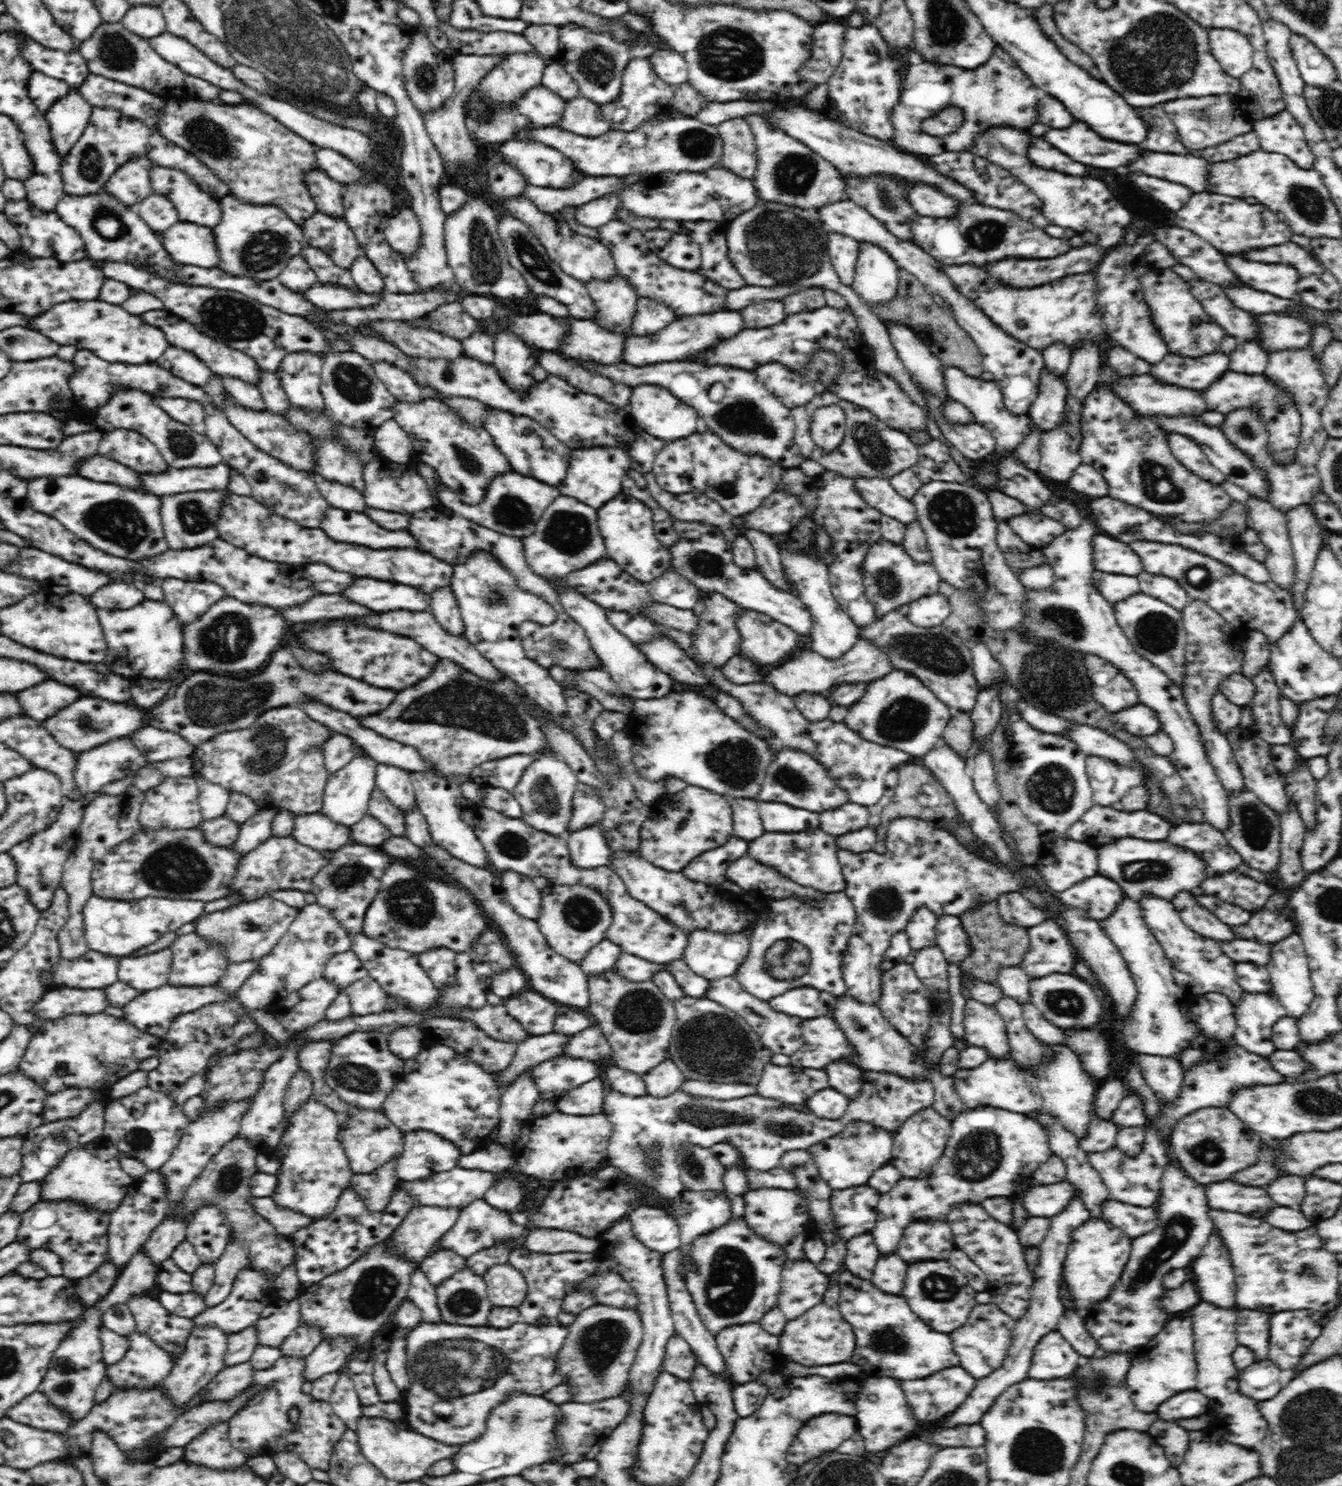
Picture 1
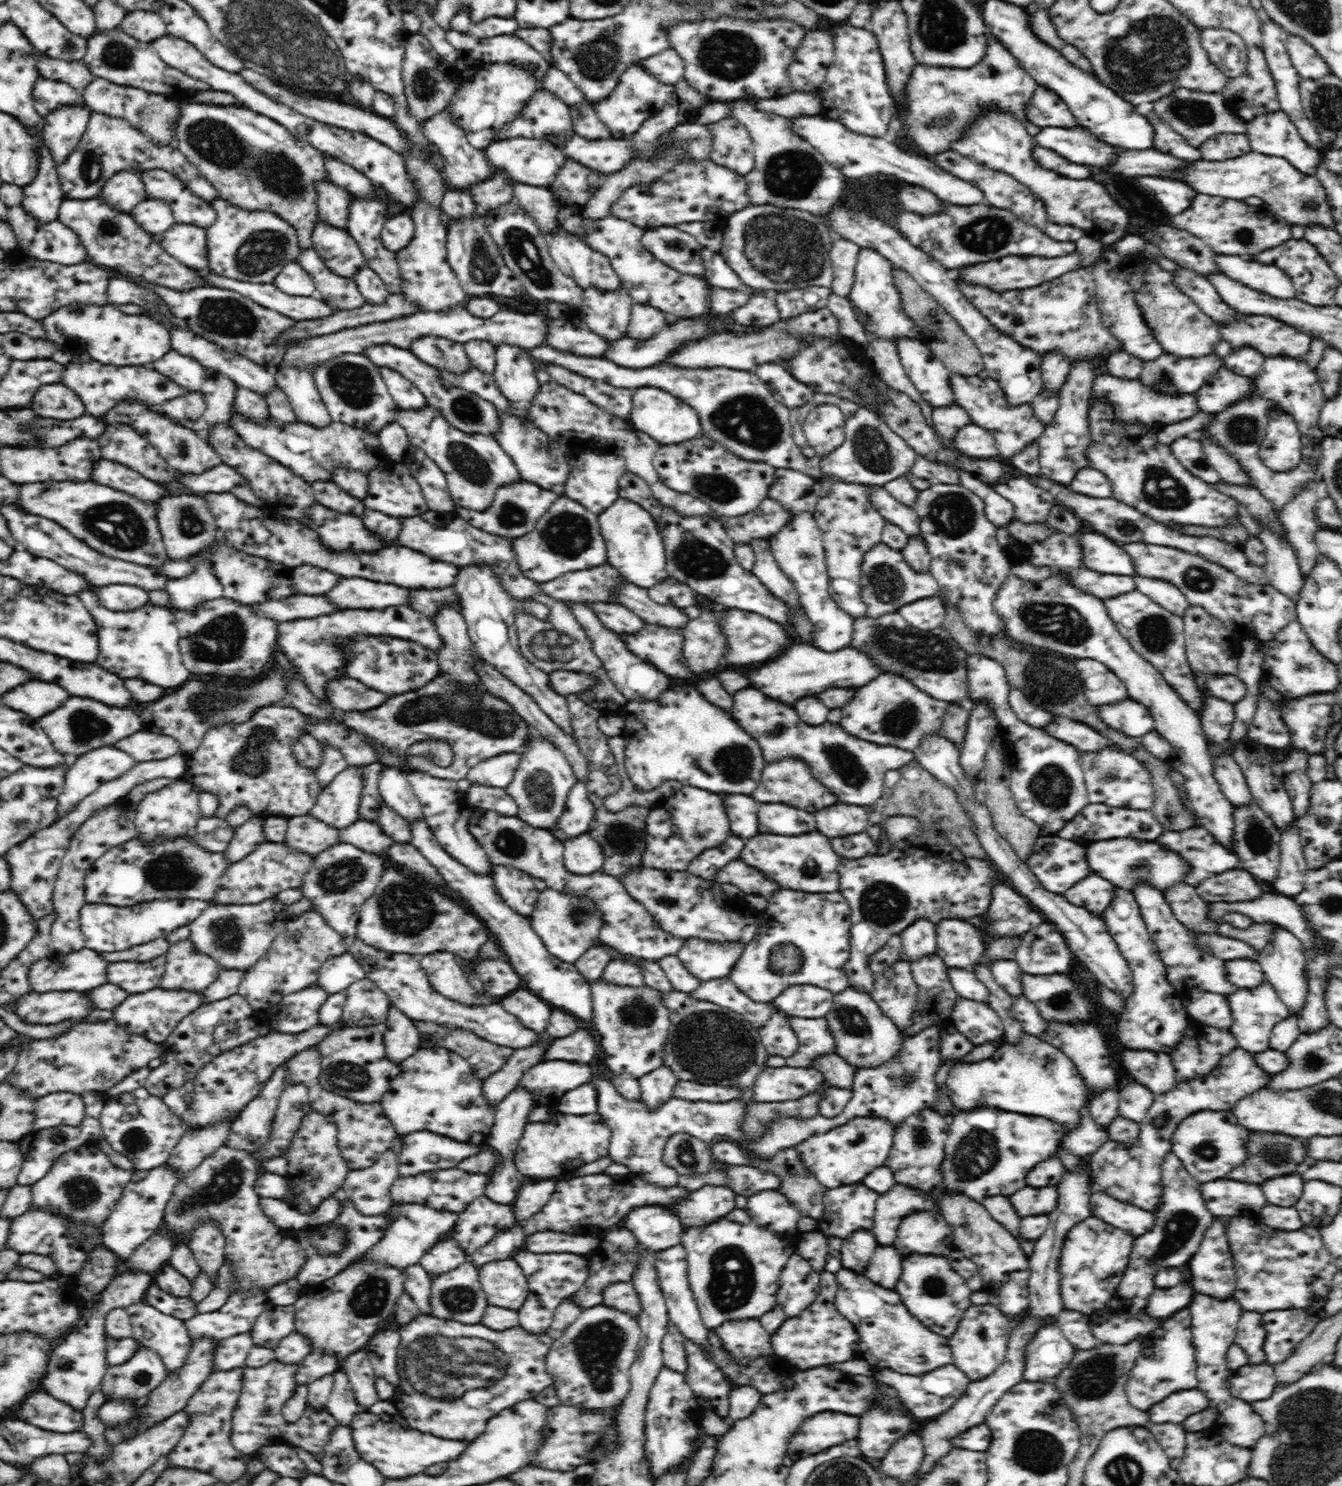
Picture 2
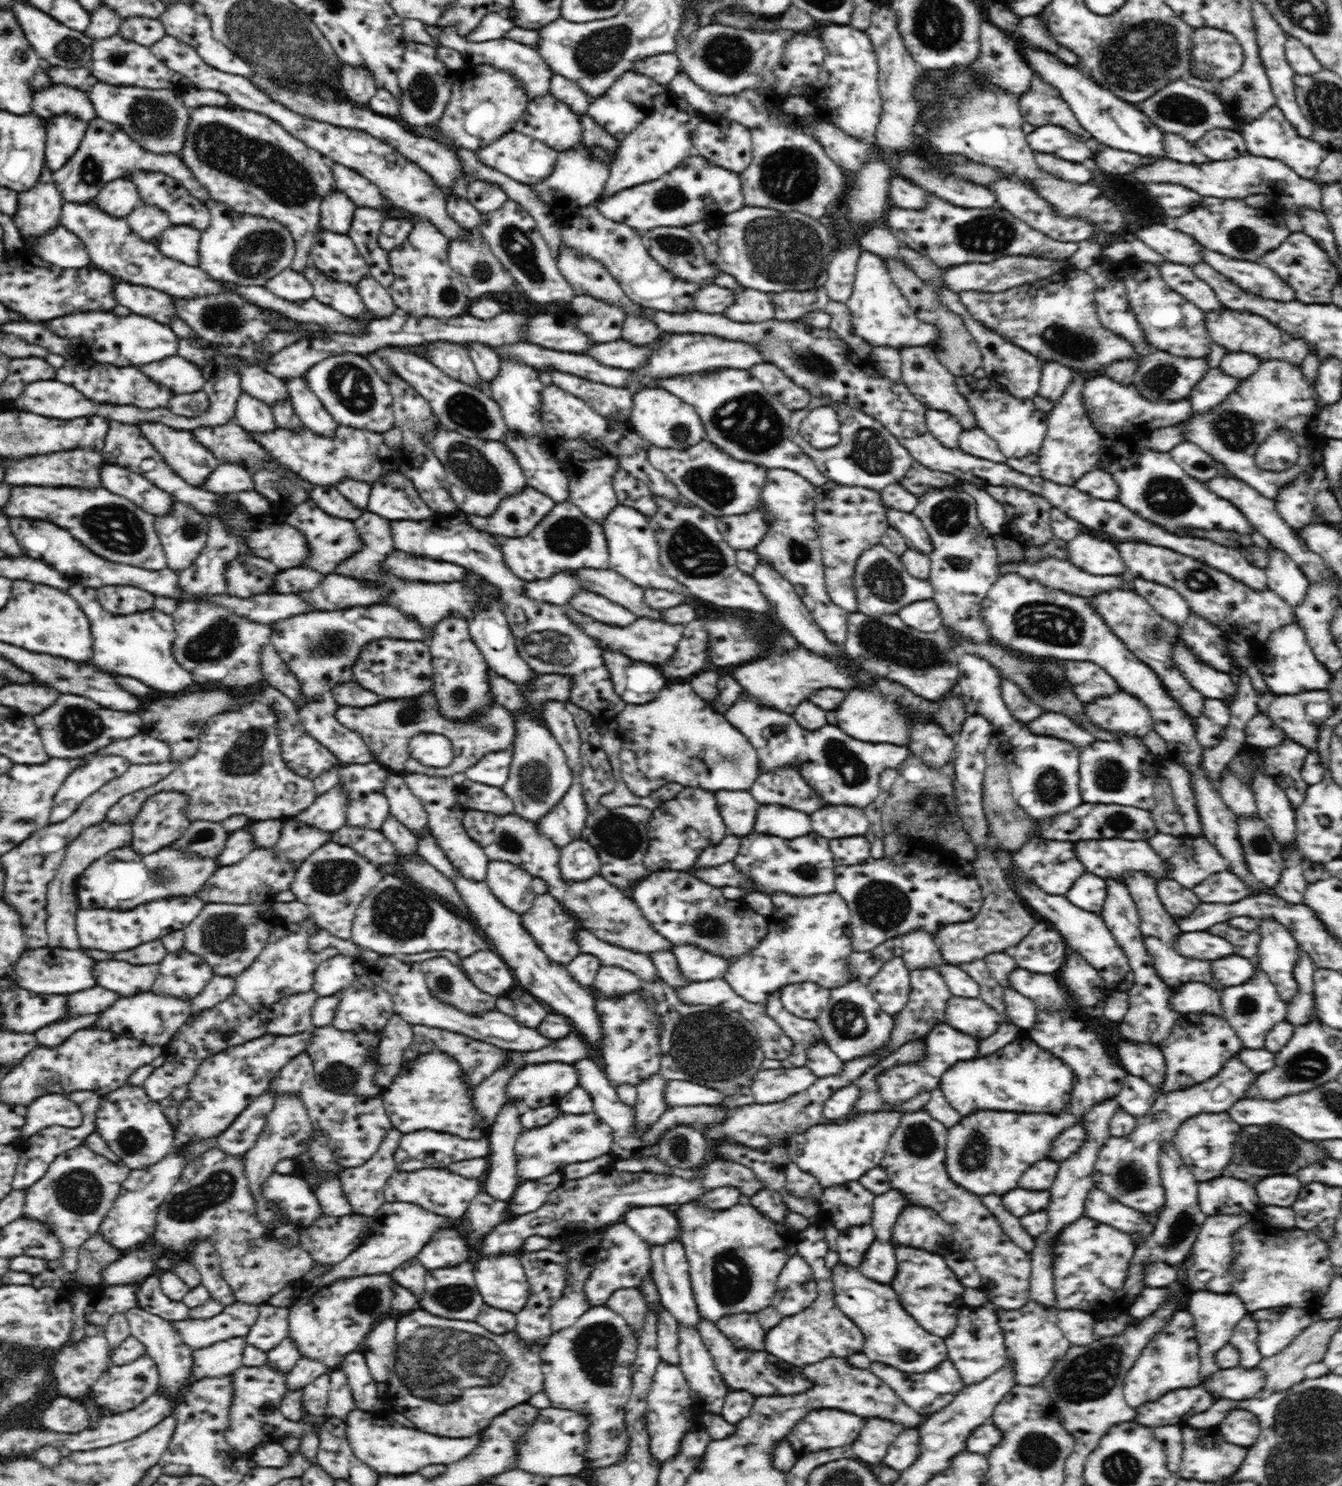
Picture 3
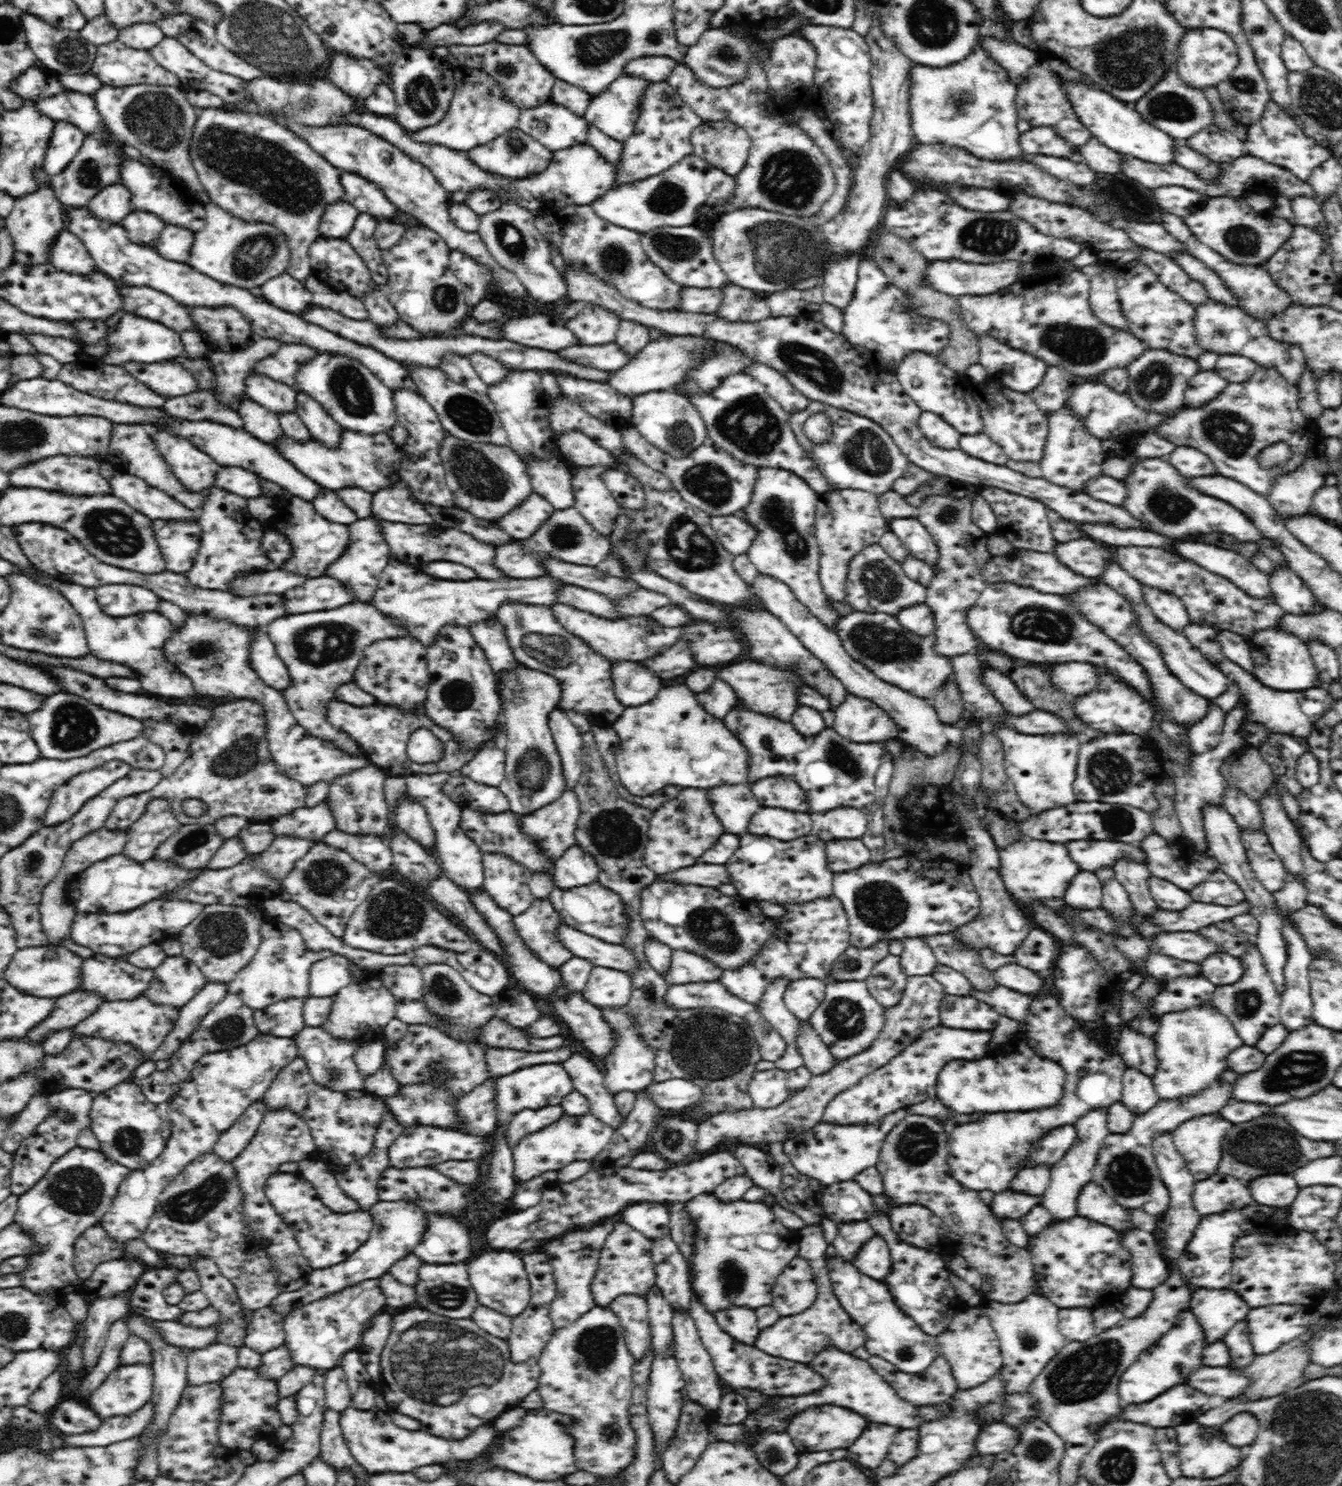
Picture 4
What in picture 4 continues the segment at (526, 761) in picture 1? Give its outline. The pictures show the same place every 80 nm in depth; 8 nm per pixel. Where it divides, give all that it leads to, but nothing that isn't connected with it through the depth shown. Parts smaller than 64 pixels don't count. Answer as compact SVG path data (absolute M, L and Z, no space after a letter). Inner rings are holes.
M482 748L459 770L461 775L472 781L498 787L504 780L505 752L502 749Z

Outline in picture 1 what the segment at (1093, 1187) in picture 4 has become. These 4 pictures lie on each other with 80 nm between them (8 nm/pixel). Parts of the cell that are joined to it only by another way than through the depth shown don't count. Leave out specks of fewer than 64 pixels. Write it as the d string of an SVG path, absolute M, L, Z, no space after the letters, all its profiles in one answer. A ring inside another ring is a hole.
M1114 1199L1102 1202L1101 1211L1106 1221L1124 1230L1130 1238L1152 1232L1158 1222L1157 1208L1134 1206Z

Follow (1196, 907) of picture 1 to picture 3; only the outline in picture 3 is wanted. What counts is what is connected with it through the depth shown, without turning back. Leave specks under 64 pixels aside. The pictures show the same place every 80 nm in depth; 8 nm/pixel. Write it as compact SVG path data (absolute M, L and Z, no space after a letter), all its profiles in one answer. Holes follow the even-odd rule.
M1160 879L1156 886L1163 907L1174 917L1185 917L1202 903L1193 889L1184 888L1172 879Z

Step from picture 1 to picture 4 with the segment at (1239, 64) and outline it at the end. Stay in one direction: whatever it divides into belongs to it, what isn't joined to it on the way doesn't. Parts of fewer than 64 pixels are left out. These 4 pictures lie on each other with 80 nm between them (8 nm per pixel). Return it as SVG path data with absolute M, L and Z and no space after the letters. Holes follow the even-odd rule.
M1217 28L1187 29L1182 35L1178 54L1179 59L1174 63L1174 69L1181 81L1186 86L1202 90L1208 86L1219 86L1223 80L1232 75L1239 63L1238 48L1235 42Z

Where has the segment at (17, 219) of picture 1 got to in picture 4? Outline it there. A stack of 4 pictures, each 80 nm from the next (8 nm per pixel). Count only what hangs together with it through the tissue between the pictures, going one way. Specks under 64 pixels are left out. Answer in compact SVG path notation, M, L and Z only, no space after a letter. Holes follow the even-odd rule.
M63 229L55 239L50 250L50 263L56 270L68 274L88 276L97 271L94 259L90 256L87 248L78 236Z

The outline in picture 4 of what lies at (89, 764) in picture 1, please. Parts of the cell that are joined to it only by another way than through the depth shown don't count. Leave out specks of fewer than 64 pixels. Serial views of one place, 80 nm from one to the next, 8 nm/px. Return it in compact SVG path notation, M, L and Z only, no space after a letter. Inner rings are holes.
M110 760L98 768L80 772L54 792L47 808L44 827L56 826L74 816L85 802L125 778L131 766L122 760Z

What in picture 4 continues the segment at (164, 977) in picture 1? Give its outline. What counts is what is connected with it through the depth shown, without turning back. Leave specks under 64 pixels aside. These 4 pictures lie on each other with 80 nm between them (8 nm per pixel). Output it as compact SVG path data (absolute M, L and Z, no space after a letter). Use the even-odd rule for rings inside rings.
M94 955L83 960L79 990L95 992L106 1001L130 1000L143 994L153 976L150 968L142 969L127 960Z

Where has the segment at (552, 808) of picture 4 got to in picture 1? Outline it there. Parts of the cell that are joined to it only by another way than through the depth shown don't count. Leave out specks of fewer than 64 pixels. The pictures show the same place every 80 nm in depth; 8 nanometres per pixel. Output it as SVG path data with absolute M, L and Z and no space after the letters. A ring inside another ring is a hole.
M579 783L572 799L572 810L567 824L568 834L598 823L604 809L598 790L588 784Z

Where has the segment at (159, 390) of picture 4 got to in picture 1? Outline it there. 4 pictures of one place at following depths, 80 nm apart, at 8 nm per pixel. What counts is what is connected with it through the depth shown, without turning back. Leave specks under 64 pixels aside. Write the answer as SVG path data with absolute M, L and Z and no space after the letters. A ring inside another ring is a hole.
M168 346L155 363L194 386L203 387L213 373L197 356L177 346Z

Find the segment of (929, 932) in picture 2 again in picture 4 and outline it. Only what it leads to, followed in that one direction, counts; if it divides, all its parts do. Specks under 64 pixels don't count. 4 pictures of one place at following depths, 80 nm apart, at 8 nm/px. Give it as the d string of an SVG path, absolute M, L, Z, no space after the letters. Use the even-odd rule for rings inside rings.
M922 936L904 939L903 946L900 962L903 973L906 976L931 974L934 967L939 964L933 950L930 950Z

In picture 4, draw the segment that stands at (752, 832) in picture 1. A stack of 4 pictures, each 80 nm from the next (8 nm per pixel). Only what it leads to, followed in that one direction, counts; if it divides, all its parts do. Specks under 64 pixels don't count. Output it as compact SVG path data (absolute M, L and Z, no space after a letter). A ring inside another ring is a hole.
M724 784L707 790L713 813L719 818L725 832L740 834L761 804L749 784Z

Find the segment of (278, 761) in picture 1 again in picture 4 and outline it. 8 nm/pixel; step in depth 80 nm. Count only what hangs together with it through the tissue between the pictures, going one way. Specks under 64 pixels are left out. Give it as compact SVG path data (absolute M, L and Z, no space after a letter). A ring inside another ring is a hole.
M239 699L222 703L211 712L213 716L206 727L194 732L189 746L191 755L174 774L160 780L150 791L118 800L106 819L108 830L128 832L129 826L146 812L146 806L154 798L165 798L182 825L213 824L225 816L243 816L250 822L269 823L305 805L309 788L280 772L270 756L265 739L265 729L268 728L266 713L258 700ZM184 799L202 802L201 814L188 816L181 805Z

